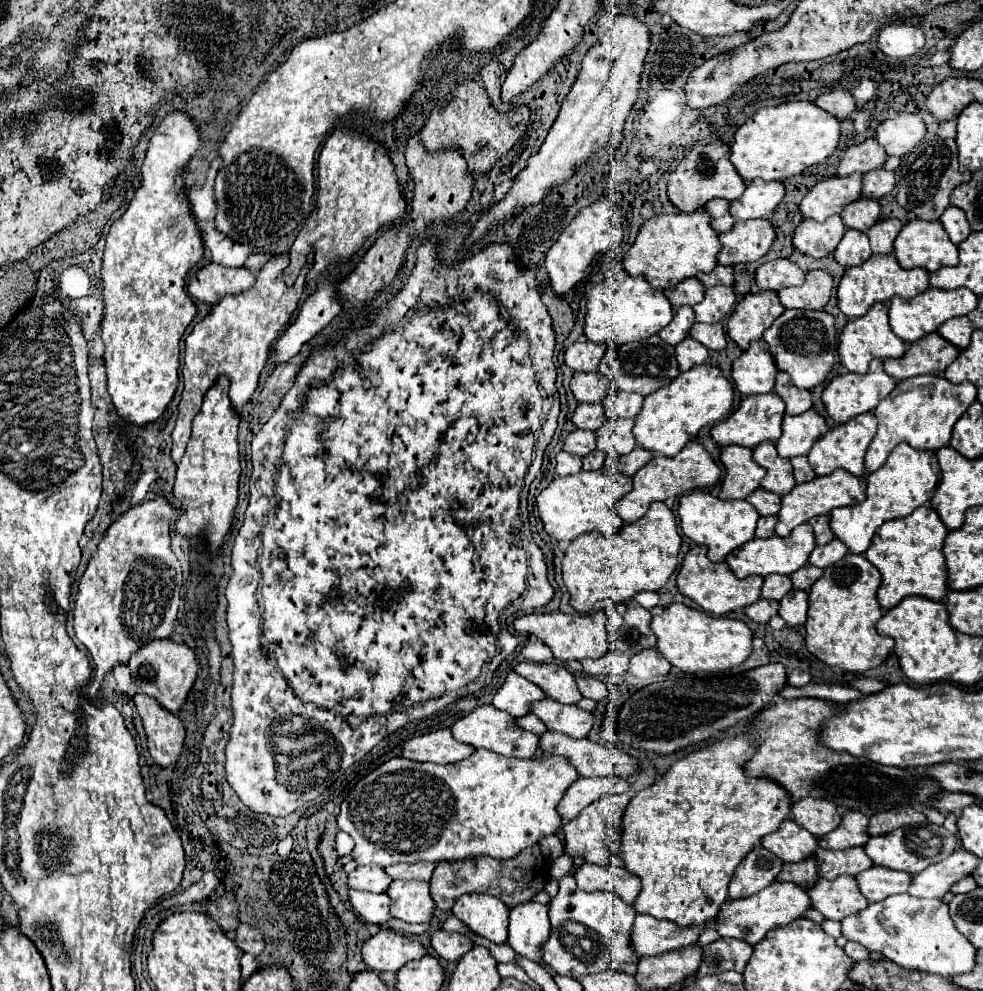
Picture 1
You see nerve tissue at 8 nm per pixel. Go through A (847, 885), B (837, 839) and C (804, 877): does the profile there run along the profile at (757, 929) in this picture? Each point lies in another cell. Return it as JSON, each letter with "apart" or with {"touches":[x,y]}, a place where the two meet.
{"A":{"touches":[809,898]},"B":"apart","C":{"touches":[792,883]}}

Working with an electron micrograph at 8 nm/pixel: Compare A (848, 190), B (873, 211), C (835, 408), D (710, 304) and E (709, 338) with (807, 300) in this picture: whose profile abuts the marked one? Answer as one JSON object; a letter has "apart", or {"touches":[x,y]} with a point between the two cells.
{"A":"apart","B":"apart","C":"apart","D":"apart","E":"apart"}

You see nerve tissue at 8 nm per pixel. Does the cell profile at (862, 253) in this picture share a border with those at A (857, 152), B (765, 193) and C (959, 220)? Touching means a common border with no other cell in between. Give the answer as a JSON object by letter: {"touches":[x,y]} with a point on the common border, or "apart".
{"A":"apart","B":"apart","C":"apart"}

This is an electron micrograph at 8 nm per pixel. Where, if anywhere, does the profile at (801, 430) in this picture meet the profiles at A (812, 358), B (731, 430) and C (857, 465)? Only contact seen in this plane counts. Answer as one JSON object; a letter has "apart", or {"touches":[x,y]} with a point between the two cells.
{"A":"apart","B":{"touches":[781,427]},"C":{"touches":[815,442]}}

